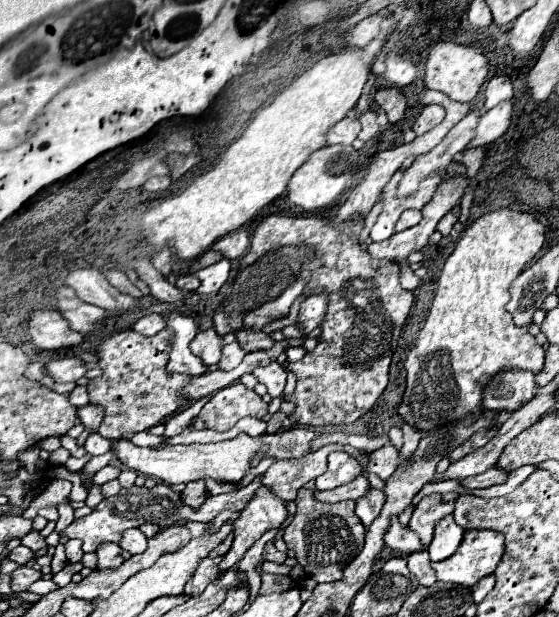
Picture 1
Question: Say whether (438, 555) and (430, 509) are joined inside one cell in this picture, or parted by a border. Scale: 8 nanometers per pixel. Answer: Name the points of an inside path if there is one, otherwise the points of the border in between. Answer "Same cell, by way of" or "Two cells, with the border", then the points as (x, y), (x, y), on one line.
Two cells, with the border (427, 549), (428, 545), (430, 545), (430, 543), (432, 542), (436, 523), (438, 523), (440, 519), (443, 519), (444, 517), (453, 514)

